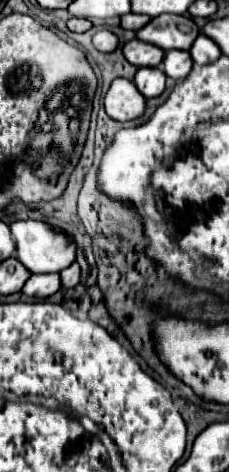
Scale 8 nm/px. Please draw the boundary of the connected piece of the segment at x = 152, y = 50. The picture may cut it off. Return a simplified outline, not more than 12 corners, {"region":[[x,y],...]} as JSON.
{"region":[[133,39],[123,55],[135,67],[157,67],[165,51]]}

